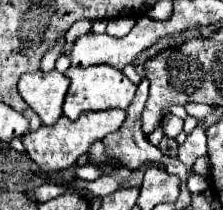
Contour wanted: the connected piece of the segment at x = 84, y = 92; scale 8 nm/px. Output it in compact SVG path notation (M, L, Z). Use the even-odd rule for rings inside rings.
M70 66L64 74L70 78L70 88L64 100L64 116L68 116L70 120L76 120L86 110L112 110L112 108L126 110L136 94L136 86L120 70L112 66L90 66L90 68Z

